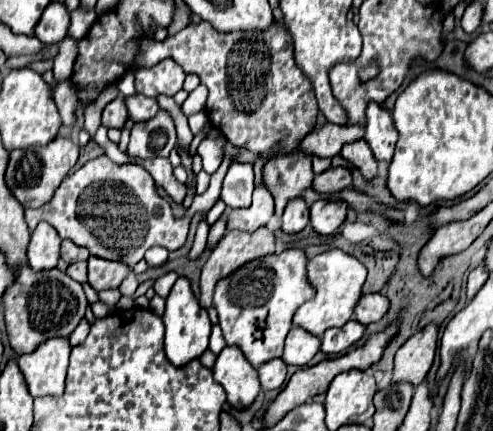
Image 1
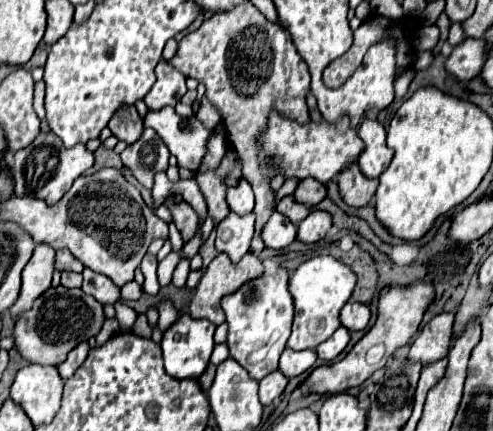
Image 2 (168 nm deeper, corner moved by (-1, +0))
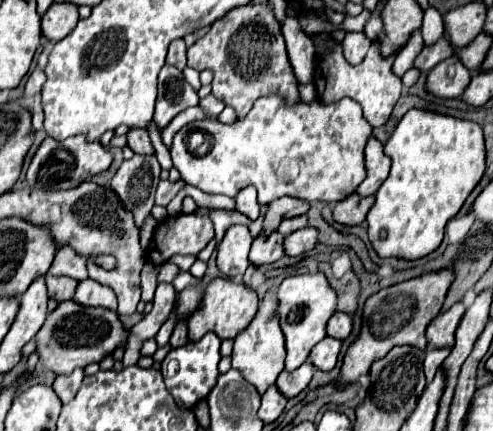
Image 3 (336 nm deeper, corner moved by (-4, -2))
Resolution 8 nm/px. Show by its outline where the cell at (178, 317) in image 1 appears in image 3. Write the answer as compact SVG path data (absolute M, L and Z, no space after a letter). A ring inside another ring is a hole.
M209 332L199 342L187 342L185 346L171 350L167 358L163 360L161 374L163 374L167 390L171 392L171 396L175 396L175 402L179 404L179 408L193 410L197 400L203 400L209 396L219 376L217 372L217 364L221 360L219 348L221 348L221 340L213 332Z

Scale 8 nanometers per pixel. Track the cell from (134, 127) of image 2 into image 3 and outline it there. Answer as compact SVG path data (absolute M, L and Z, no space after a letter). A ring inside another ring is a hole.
M133 128L127 132L127 146L135 152L135 154L143 154L143 156L149 156L149 154L155 154L153 150L153 144L149 140L149 134L147 130L141 130L141 128Z

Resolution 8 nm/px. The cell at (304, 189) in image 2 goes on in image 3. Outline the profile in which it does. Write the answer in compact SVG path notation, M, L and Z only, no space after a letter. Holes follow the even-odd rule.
M283 196L283 198L279 198L279 200L269 202L267 212L265 212L265 218L263 218L261 234L269 236L271 232L275 232L275 230L279 228L281 218L293 218L293 216L305 214L307 210L309 210L309 202L303 202L303 200L299 200L299 198Z

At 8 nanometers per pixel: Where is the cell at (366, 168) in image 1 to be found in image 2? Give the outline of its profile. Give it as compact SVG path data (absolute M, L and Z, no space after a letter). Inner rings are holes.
M358 162L348 166L348 170L342 170L336 180L344 202L354 208L366 206L372 200L378 186L378 178L364 178L364 174L360 174Z

